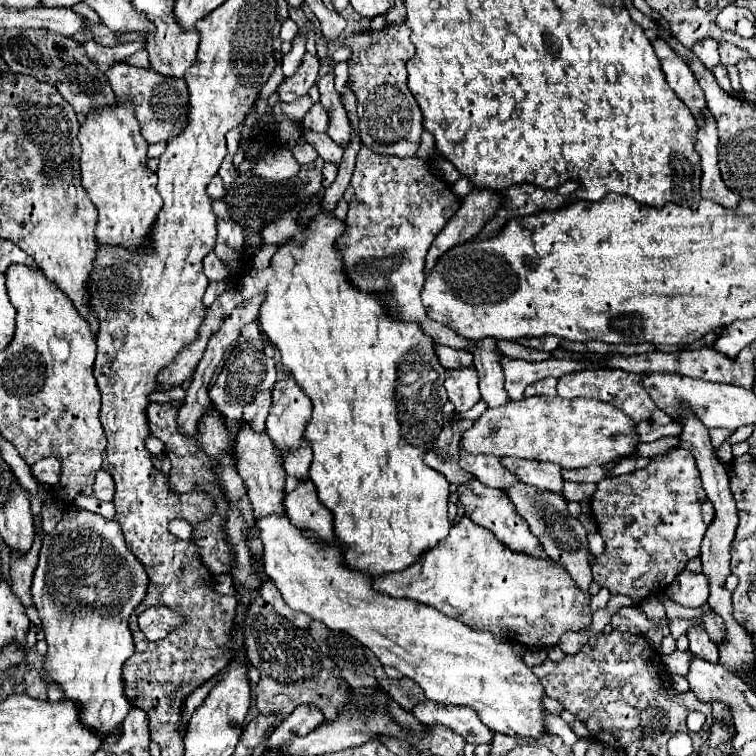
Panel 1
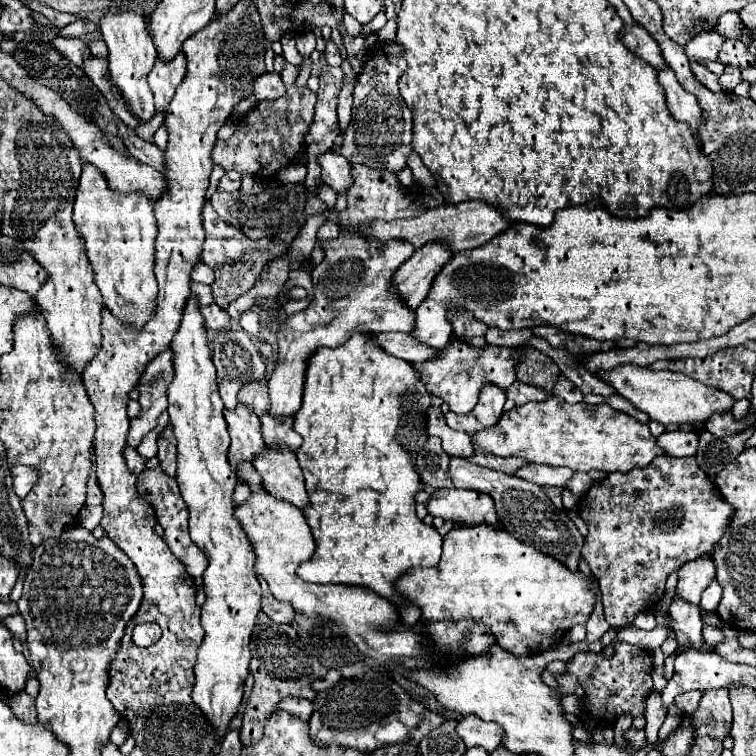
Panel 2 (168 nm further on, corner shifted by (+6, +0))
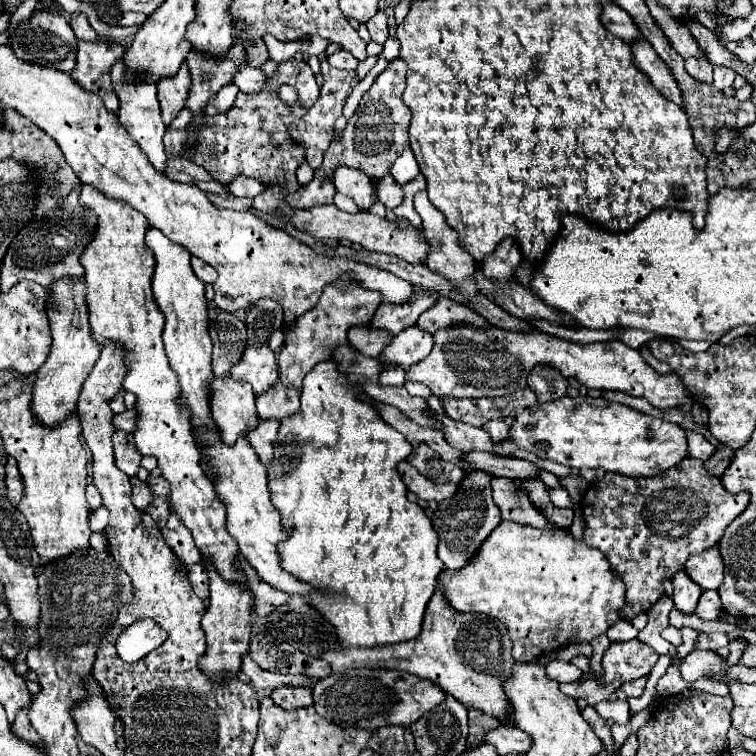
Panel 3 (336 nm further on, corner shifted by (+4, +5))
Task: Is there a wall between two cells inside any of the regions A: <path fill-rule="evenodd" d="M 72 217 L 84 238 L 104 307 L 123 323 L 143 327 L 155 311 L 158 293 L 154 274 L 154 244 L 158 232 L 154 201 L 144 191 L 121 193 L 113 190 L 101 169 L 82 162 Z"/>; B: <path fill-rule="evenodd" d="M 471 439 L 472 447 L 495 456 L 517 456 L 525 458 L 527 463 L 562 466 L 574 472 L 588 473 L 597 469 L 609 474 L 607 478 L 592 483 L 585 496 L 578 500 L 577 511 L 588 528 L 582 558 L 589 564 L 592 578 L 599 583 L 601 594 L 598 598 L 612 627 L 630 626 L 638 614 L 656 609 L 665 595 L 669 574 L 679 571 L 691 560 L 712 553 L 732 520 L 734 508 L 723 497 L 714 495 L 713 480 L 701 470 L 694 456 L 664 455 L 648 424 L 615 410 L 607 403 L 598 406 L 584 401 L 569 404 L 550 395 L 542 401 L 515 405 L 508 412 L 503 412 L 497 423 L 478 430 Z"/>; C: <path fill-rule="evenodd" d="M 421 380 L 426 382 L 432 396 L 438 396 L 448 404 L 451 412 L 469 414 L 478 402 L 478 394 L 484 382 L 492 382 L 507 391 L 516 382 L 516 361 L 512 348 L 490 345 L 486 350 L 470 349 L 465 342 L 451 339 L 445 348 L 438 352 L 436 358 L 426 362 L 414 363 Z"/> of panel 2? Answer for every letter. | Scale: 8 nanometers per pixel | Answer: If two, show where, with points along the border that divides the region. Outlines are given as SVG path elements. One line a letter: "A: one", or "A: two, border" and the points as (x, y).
A: one
B: two, border (663, 455), (657, 455), (647, 465), (633, 467), (624, 472), (612, 471), (608, 473)
C: one

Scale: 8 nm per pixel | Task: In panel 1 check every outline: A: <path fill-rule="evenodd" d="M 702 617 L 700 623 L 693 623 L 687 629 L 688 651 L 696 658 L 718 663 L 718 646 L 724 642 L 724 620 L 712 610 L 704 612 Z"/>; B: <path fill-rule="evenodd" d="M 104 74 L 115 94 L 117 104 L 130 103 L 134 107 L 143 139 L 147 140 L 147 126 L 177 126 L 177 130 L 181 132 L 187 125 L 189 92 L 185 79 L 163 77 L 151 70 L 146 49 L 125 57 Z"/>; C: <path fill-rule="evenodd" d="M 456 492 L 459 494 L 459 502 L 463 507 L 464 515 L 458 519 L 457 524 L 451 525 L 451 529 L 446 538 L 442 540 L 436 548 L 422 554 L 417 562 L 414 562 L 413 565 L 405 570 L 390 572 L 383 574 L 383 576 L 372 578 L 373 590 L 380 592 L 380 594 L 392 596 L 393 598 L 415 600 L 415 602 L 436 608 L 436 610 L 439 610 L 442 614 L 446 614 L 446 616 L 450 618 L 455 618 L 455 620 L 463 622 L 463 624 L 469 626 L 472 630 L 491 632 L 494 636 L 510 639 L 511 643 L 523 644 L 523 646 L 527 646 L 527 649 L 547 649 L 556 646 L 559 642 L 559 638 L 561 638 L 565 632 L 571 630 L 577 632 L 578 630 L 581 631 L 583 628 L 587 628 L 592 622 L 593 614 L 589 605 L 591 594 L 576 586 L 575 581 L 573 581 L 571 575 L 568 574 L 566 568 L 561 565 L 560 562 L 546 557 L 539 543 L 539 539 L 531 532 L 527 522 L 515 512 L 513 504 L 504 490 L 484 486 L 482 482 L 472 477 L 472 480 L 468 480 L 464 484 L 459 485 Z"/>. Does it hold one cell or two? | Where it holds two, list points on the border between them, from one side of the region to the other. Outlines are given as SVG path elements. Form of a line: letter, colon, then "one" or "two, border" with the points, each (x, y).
A: two, border (701, 622), (707, 636), (717, 647)
B: two, border (122, 61), (136, 67), (149, 67)
C: two, border (463, 515), (488, 529), (512, 550), (546, 557)

